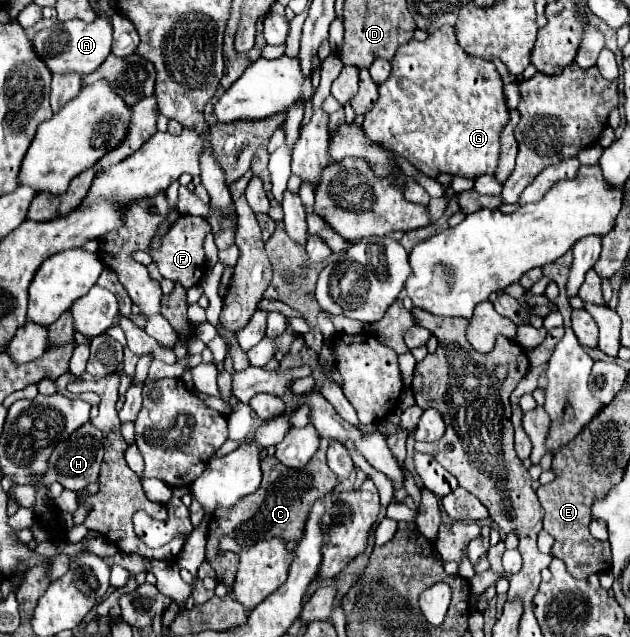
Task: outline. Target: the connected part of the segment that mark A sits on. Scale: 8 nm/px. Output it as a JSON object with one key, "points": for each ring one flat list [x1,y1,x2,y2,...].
{"points":[[82,19,54,23,50,29,42,29,32,39,36,55,46,63,50,73,78,73,88,75,96,71,110,53,112,45,112,25,108,19,96,19,84,23]]}

